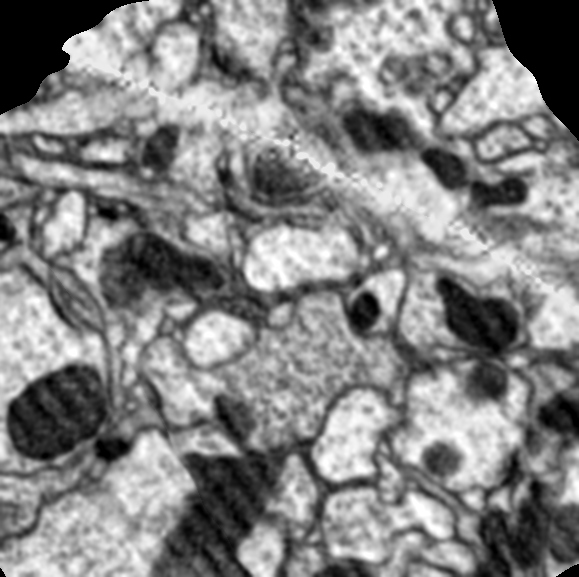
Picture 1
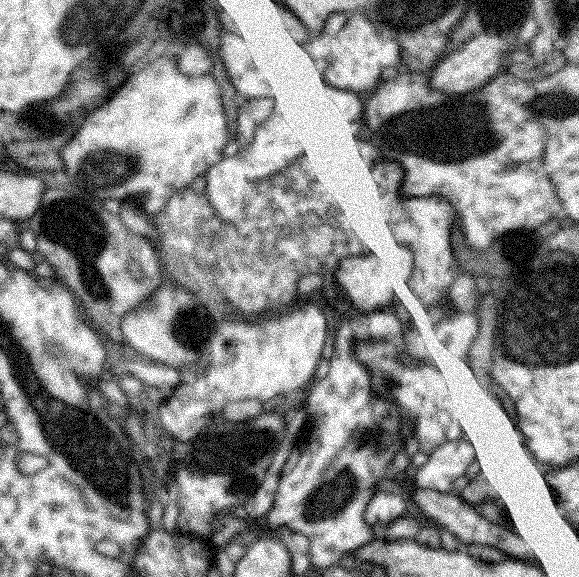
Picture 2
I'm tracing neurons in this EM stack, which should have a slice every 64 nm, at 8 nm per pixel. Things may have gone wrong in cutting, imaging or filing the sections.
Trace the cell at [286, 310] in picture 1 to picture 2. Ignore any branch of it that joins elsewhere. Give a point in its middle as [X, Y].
[308, 285]

